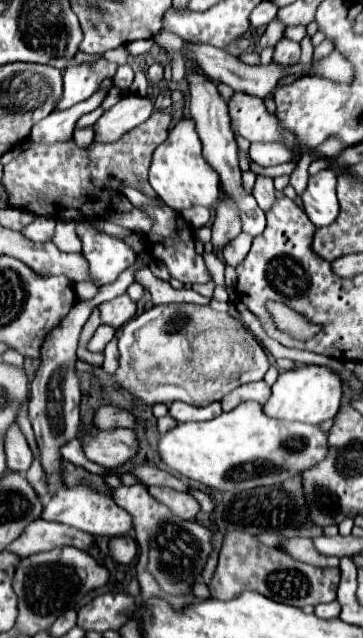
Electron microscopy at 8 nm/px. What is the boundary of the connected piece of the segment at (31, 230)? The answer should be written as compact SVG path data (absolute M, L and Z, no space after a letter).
M37 217L35 223L31 223L29 227L25 227L23 235L29 237L31 241L49 241L55 229L55 221L45 219L45 217Z

